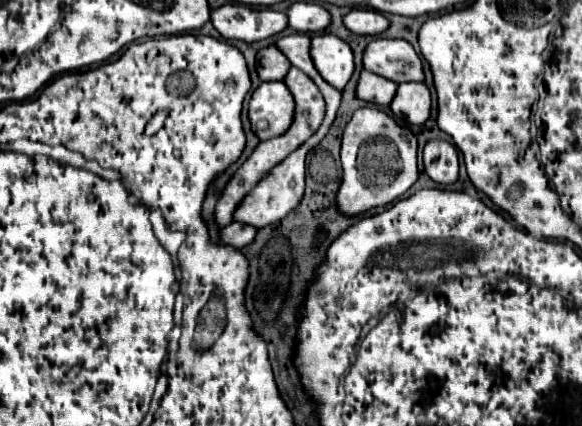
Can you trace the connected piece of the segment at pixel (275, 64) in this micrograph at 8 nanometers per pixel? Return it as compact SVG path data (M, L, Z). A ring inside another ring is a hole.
M275 45L261 49L257 61L259 61L257 73L261 81L283 81L285 73L289 73L291 69L291 63L287 61L287 57Z

